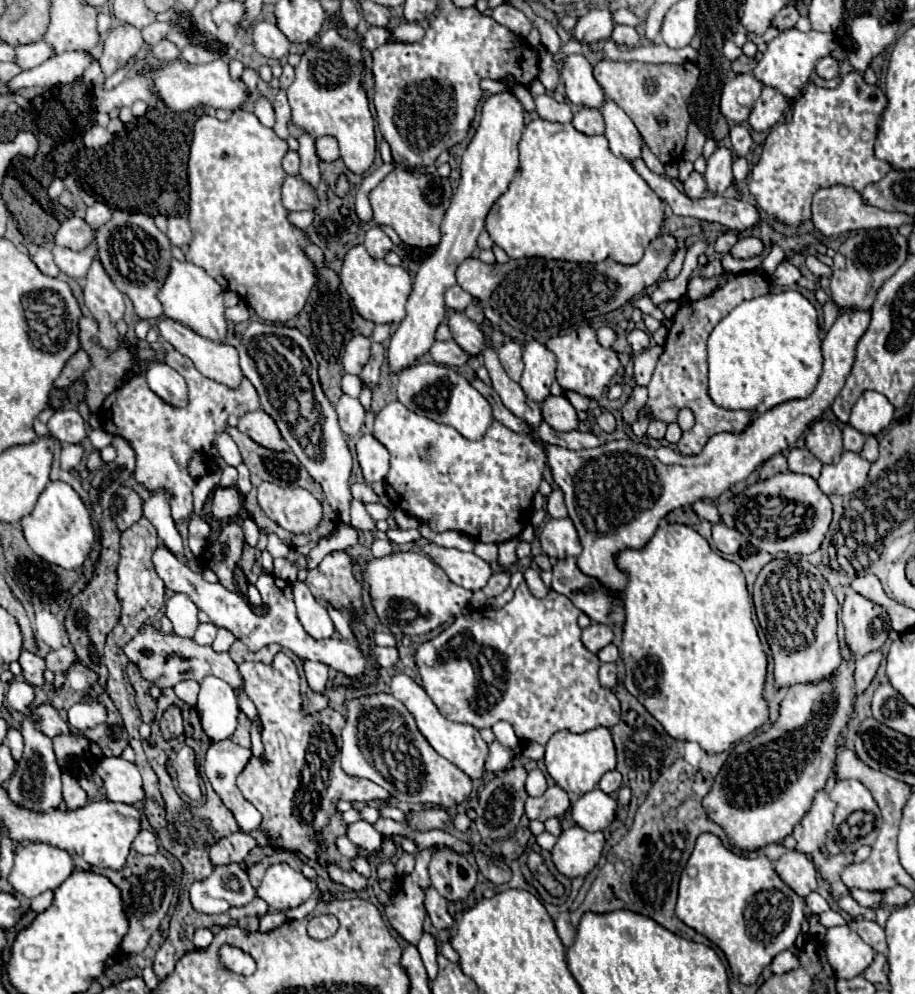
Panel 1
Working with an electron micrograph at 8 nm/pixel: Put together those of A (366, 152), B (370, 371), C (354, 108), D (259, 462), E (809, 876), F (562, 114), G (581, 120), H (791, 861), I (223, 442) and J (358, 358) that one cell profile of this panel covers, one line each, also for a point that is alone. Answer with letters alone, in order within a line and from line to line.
A C
B
D
E H
F
G
I
J

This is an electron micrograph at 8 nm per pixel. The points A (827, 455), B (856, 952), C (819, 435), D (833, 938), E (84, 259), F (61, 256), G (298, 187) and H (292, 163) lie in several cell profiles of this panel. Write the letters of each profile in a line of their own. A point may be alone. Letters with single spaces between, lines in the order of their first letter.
A C
B D
E F
G
H

